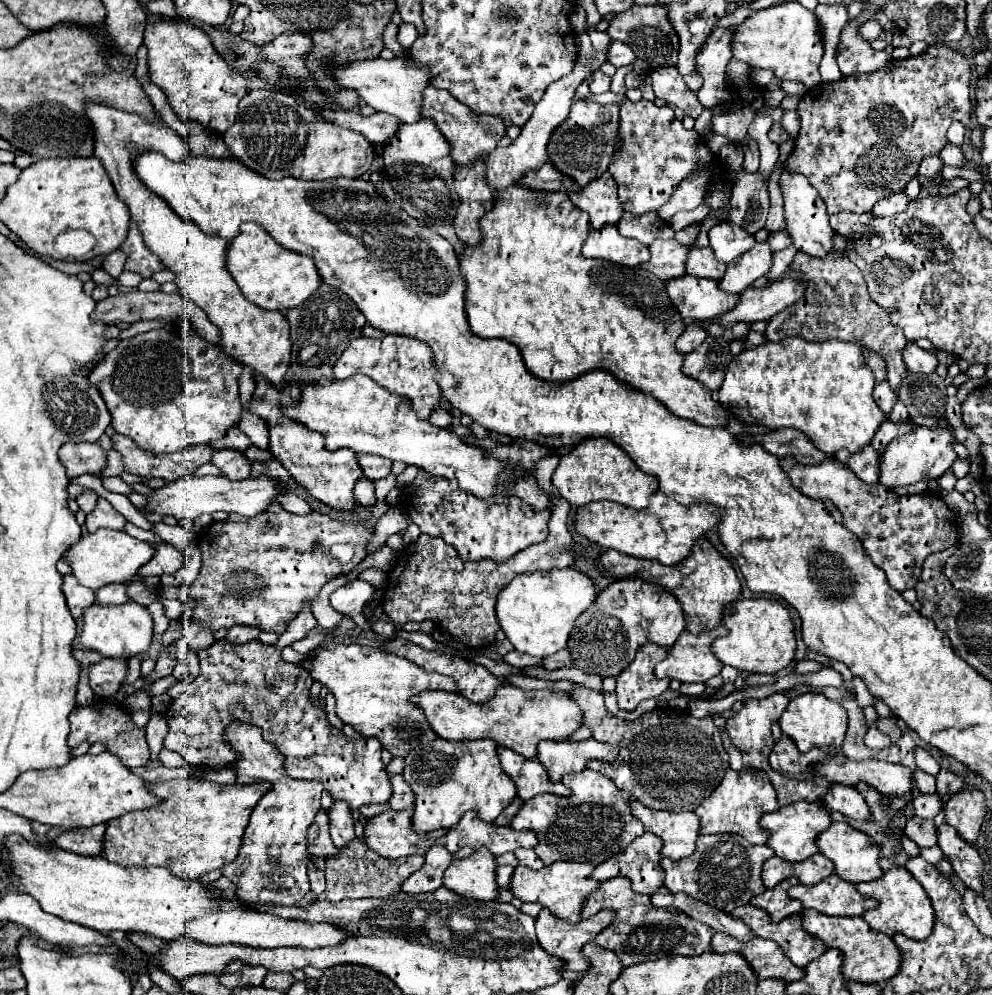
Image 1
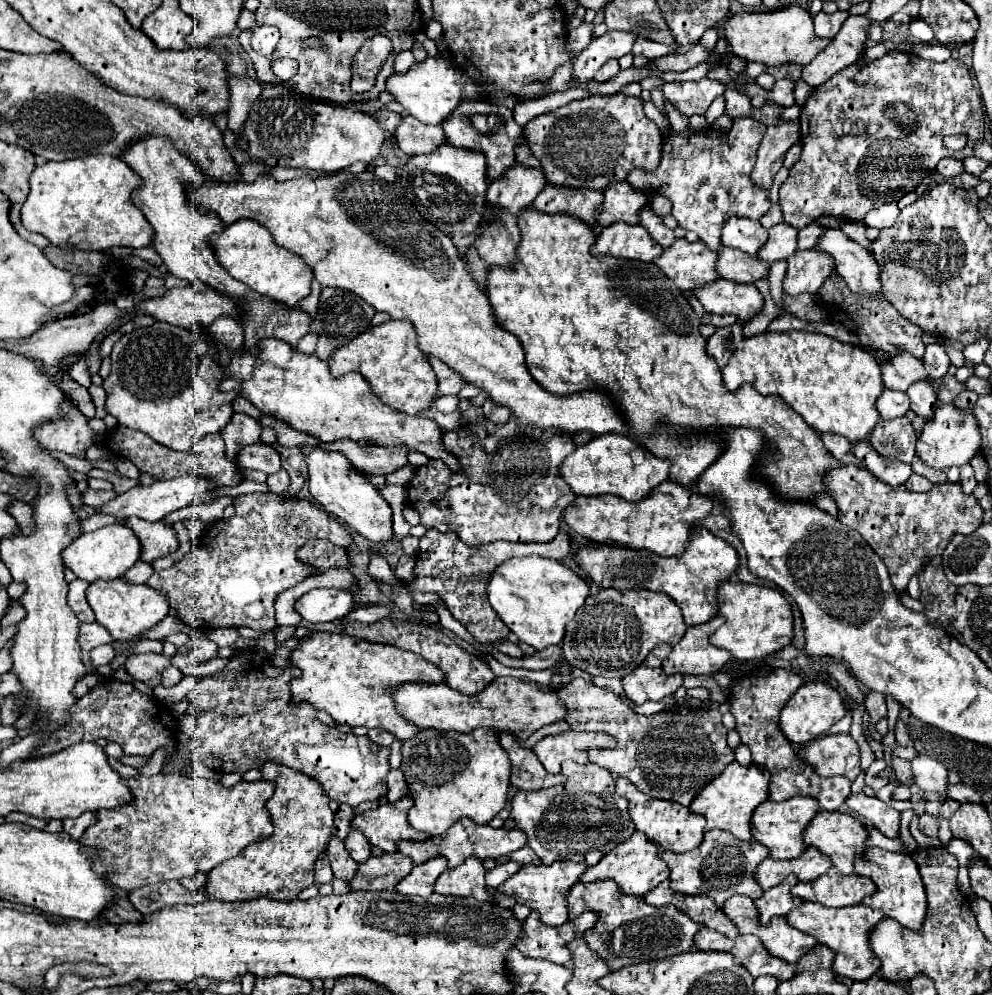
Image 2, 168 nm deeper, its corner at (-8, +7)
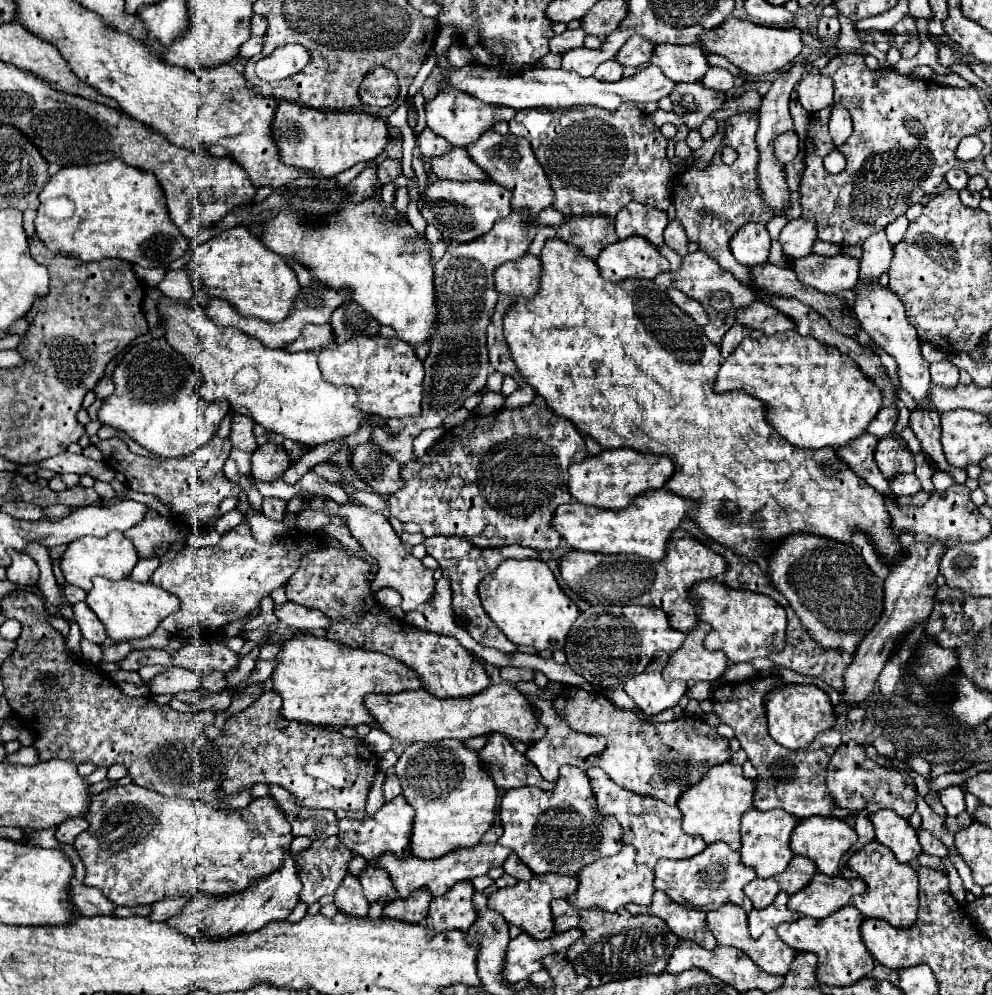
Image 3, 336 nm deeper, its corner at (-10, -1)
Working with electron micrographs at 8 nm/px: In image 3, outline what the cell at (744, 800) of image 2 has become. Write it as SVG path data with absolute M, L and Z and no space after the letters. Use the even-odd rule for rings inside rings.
M725 762L709 768L707 776L703 776L701 782L691 784L681 794L681 800L677 800L677 808L683 814L683 832L689 836L701 836L707 844L723 840L733 850L739 850L741 848L739 824L743 812L753 806L753 792L755 784L743 776L741 766Z

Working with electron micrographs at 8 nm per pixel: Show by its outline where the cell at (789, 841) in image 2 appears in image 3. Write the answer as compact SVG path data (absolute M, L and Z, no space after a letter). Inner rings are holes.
M749 808L741 820L741 862L755 870L757 878L771 878L781 874L793 858L789 850L789 838L799 820L783 810L767 810L761 812L757 808Z

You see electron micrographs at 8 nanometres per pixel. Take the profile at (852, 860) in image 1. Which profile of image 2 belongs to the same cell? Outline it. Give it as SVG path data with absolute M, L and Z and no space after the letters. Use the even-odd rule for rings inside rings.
M819 812L815 816L815 820L809 822L807 826L807 832L805 832L805 842L809 846L815 846L819 848L823 854L827 854L833 862L833 866L841 872L841 874L853 874L853 864L857 858L861 860L867 860L865 856L865 850L867 850L867 838L869 838L869 832L867 828L861 824L861 820L849 816L849 814L843 814L843 812Z

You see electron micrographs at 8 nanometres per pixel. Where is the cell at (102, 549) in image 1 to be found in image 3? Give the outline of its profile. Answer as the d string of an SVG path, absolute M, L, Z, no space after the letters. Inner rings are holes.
M119 530L109 532L105 538L77 538L69 542L67 550L61 556L61 572L67 580L67 584L73 584L77 588L83 588L85 592L91 590L93 576L105 576L109 580L121 580L127 578L137 564L139 556L129 538L125 538Z

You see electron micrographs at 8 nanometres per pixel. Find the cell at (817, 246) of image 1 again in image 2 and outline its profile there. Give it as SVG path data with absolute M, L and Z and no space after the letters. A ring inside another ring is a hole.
M823 228L815 248L833 256L835 270L845 278L847 286L857 294L877 294L881 292L879 284L879 266L869 250L847 238L841 228Z

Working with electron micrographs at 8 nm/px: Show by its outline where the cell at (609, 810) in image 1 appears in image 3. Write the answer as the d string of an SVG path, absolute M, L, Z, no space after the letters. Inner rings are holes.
M561 766L553 790L533 786L511 788L503 794L499 806L503 836L501 846L513 850L533 874L571 874L599 858L617 854L621 844L621 826L613 816L601 816L591 792L589 778L575 766Z

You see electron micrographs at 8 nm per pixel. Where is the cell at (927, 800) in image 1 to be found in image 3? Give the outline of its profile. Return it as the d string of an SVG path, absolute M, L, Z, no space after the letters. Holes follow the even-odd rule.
M963 812L961 816L955 816L955 818L945 818L945 828L949 830L949 832L961 832L961 830L965 830L965 828L969 828L969 824L971 824L973 820L969 818L969 814L967 812Z

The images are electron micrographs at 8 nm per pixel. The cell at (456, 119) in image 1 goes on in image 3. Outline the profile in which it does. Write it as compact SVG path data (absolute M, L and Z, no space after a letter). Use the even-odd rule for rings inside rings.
M489 130L475 144L467 146L467 152L473 158L473 162L481 166L493 182L513 192L513 210L529 212L533 220L537 220L543 208L553 208L553 188L545 172L541 170L541 164L537 164L537 158L533 156L533 150L529 148L529 142L525 138L513 134L503 136L495 130Z

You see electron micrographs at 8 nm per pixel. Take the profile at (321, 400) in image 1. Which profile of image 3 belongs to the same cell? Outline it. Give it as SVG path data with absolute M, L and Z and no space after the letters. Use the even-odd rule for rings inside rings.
M167 296L159 298L157 310L163 318L167 344L181 352L201 374L199 394L203 400L227 400L231 410L243 416L249 412L253 422L265 430L309 446L353 434L363 418L373 418L383 426L381 418L357 410L357 394L351 386L333 386L321 378L315 352L305 350L291 354L287 350L269 350L243 332L217 328L201 306L177 302Z

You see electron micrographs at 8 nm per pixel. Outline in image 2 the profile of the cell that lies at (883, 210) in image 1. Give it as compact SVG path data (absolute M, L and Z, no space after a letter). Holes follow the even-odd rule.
M891 200L891 202L885 202L879 208L873 208L871 212L867 212L867 216L863 218L863 224L871 226L871 228L887 228L887 226L895 224L897 216L899 216L899 206L895 200Z

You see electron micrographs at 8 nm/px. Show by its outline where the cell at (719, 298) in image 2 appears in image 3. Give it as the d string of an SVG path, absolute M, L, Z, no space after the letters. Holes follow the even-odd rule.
M755 300L749 308L739 310L737 312L737 322L743 324L743 326L749 326L753 330L759 330L763 334L777 334L777 332L797 328L793 324L793 320L789 320L789 316L777 312L775 308L771 308L765 302L759 302L759 300Z

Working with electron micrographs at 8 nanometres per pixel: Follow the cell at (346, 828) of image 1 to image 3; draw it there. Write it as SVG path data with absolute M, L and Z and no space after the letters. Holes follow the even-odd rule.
M371 862L367 866L367 872L361 874L359 882L363 886L363 896L367 898L369 904L379 900L385 900L385 904L389 904L397 898L397 892L393 890L393 882L389 880L389 874L375 868Z

